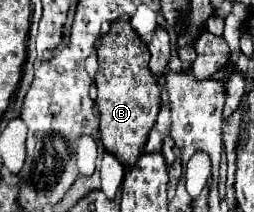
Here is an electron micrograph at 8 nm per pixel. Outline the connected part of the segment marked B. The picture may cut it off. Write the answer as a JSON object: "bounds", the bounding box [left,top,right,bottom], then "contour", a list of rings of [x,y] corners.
{"bounds":[94,19,160,167],"contour":[[[118,19],[110,25],[110,31],[102,35],[102,43],[98,47],[98,71],[94,79],[98,89],[96,105],[100,111],[100,139],[106,151],[114,151],[126,167],[134,165],[142,153],[160,109],[160,89],[156,77],[148,69],[148,59],[148,47],[140,41],[130,21]]]}

